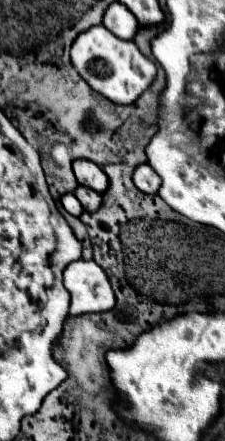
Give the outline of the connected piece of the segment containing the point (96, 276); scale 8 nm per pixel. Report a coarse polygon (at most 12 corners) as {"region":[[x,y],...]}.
{"region":[[94,261],[70,263],[64,287],[70,315],[110,311],[116,303]]}

